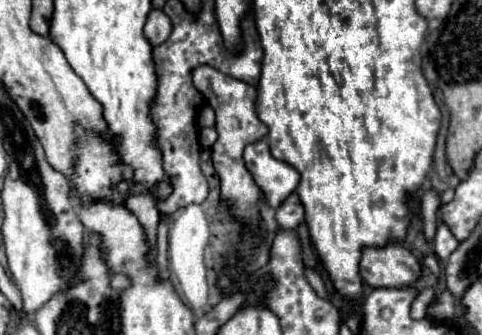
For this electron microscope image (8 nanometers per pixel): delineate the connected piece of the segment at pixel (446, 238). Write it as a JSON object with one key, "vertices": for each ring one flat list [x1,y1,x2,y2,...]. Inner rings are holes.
{"vertices":[[439,224,437,226,437,236,435,236,435,242,433,242,433,250,435,250,435,256,439,260,447,260,451,256,451,252,457,248,457,238,453,238,451,230,445,226,445,224]]}

